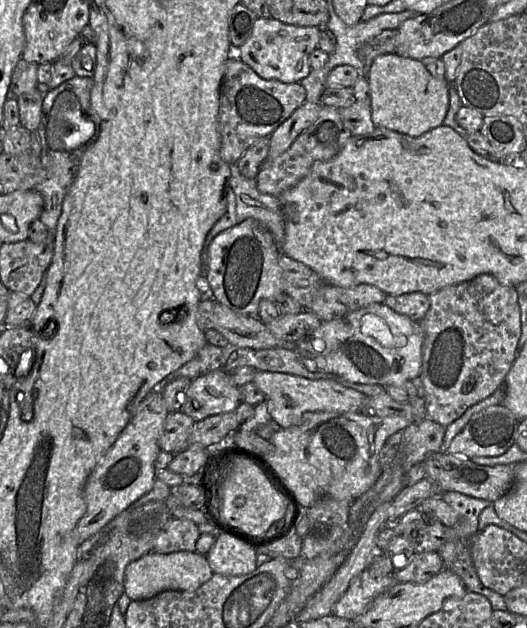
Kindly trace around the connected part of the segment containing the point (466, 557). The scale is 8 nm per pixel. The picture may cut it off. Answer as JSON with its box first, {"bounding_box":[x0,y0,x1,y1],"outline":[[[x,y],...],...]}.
{"bounding_box":[439,542,507,611],"outline":[[[447,542],[439,550],[444,567],[451,569],[462,580],[469,592],[485,596],[493,610],[505,611],[507,606],[504,597],[487,588],[480,581],[474,568],[468,548],[459,542]]]}

